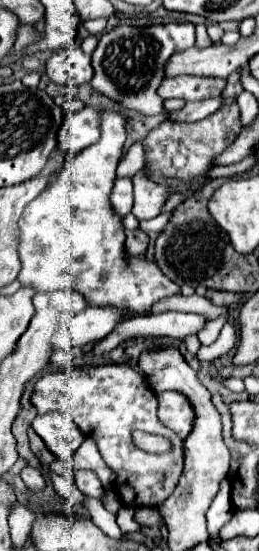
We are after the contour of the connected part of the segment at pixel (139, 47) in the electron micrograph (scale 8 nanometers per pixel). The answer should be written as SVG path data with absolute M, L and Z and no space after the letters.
M167 23L153 27L129 27L121 25L103 33L99 45L93 53L95 75L91 85L95 91L121 103L123 109L139 111L145 115L157 115L163 111L163 99L157 95L157 85L161 83L165 61L177 53L195 45L195 25L193 23Z

